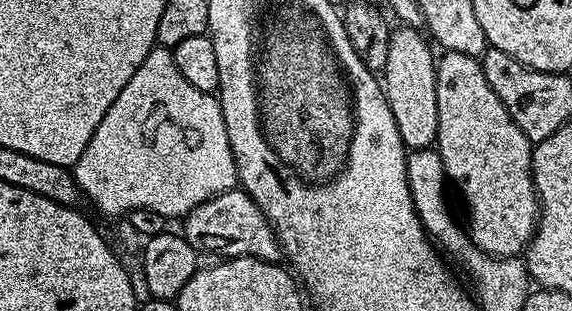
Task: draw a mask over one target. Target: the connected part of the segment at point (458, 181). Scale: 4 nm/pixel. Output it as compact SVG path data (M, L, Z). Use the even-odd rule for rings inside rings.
M445 51L437 59L436 116L438 117L438 141L436 149L446 169L447 179L458 189L466 205L466 222L471 241L483 252L495 258L513 258L521 255L538 226L540 203L534 191L534 177L530 172L532 143L508 116L508 108L500 104L500 96L492 92L492 84L482 71L482 63L460 52Z

